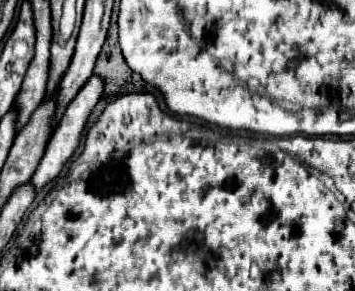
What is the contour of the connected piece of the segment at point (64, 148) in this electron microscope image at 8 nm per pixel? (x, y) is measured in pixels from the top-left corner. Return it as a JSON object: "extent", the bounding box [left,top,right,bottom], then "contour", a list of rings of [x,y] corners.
{"extent":[32,77,102,191],"contour":[[[90,77],[88,83],[84,83],[84,87],[76,93],[76,97],[68,103],[68,107],[66,107],[66,111],[64,111],[64,115],[62,115],[62,119],[60,119],[60,123],[58,123],[58,127],[56,127],[56,133],[52,133],[52,137],[50,137],[50,141],[48,141],[48,147],[46,147],[46,151],[44,151],[44,157],[42,157],[40,165],[36,167],[36,171],[34,171],[34,175],[32,175],[32,181],[36,183],[36,191],[40,191],[48,181],[52,181],[52,179],[60,173],[60,169],[64,167],[64,163],[66,163],[66,161],[72,157],[72,153],[76,151],[80,133],[82,133],[82,129],[84,129],[84,123],[86,123],[86,119],[88,119],[92,107],[98,103],[100,93],[102,93],[102,79]]]}

